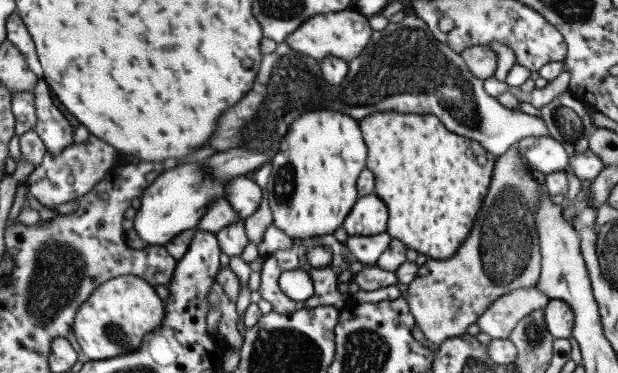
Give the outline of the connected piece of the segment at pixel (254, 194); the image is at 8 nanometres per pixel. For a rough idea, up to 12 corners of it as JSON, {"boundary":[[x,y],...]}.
{"boundary":[[253,175],[231,179],[224,199],[242,219],[258,211],[262,188]]}

